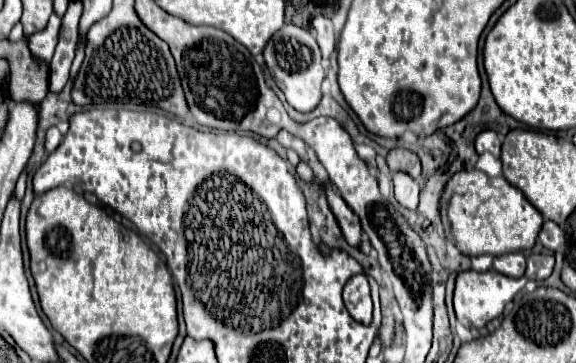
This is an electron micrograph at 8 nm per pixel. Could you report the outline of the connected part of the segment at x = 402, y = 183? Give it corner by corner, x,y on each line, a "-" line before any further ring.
394,171
392,179
394,179
394,193
396,193
396,199
400,201
400,205
406,209
416,209
416,205
418,205
418,183
416,183
416,179
412,179
404,171

